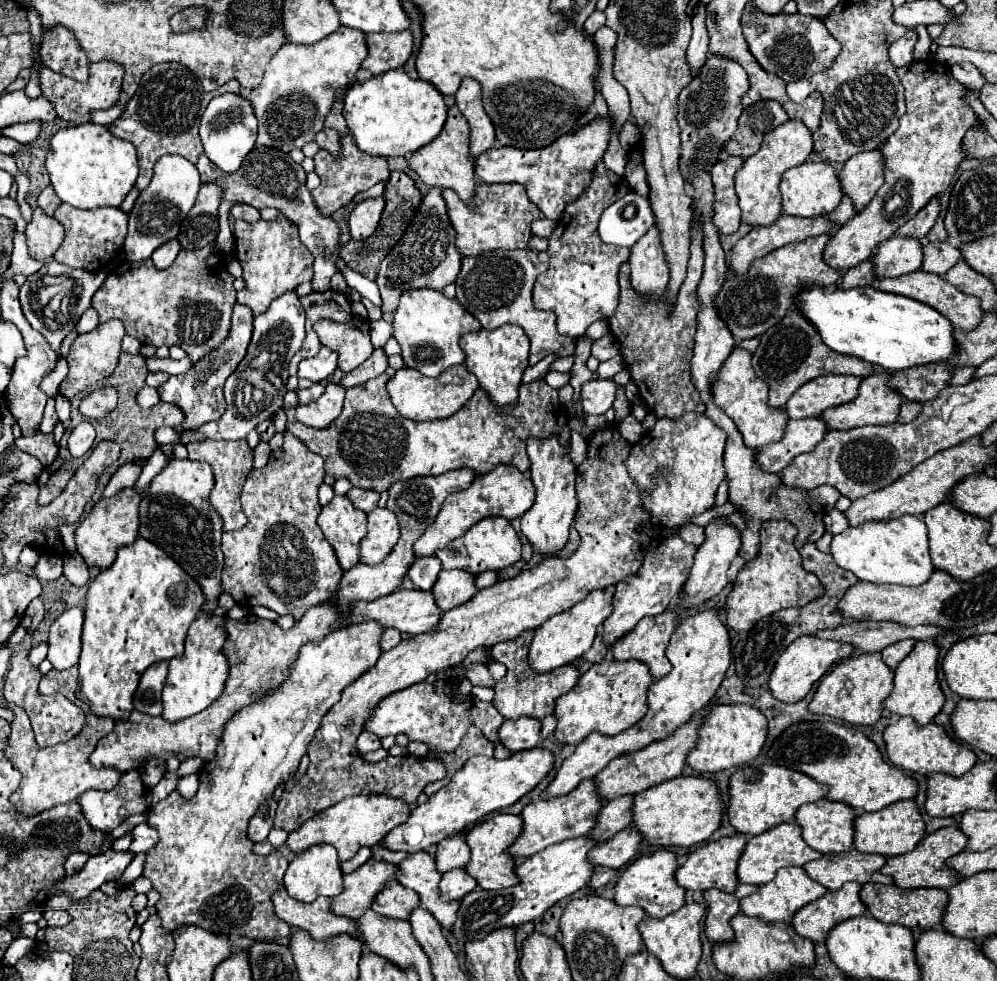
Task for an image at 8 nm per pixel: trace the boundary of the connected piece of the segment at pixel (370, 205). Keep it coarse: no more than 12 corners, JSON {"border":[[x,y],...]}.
{"border":[[366,199],[348,219],[352,239],[362,241],[378,227],[384,199]]}

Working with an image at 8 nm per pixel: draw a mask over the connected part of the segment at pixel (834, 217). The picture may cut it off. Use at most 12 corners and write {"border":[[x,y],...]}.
{"border":[[844,197],[828,219],[838,227],[856,215],[850,197]]}

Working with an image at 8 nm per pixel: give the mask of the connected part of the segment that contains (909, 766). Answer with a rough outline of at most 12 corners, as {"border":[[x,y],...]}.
{"border":[[938,723],[886,727],[892,765],[960,777],[974,751]]}

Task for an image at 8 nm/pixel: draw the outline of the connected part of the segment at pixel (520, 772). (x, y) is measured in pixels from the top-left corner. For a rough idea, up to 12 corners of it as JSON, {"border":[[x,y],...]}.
{"border":[[552,753],[480,755],[382,839],[406,853],[516,803]]}

